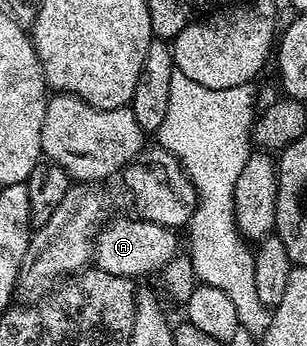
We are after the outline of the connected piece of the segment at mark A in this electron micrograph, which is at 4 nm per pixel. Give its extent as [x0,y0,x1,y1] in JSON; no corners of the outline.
[90,218,178,278]

